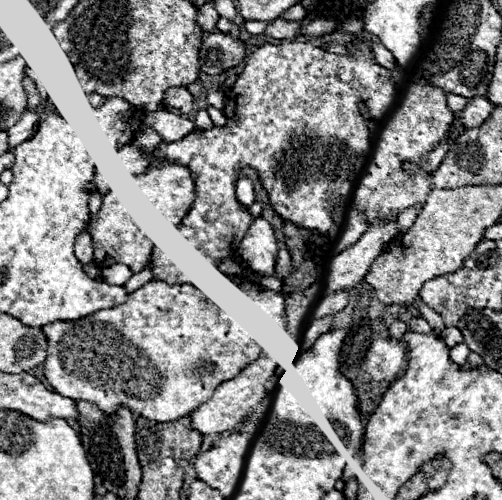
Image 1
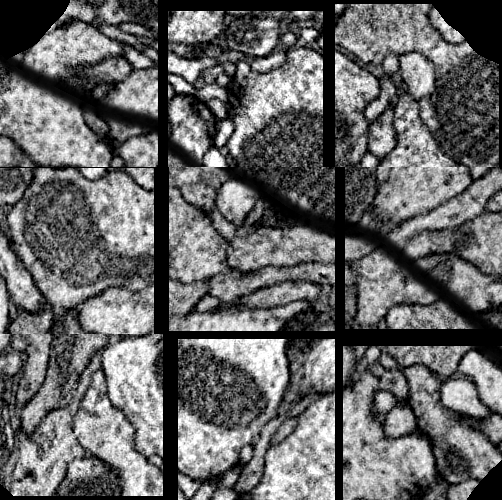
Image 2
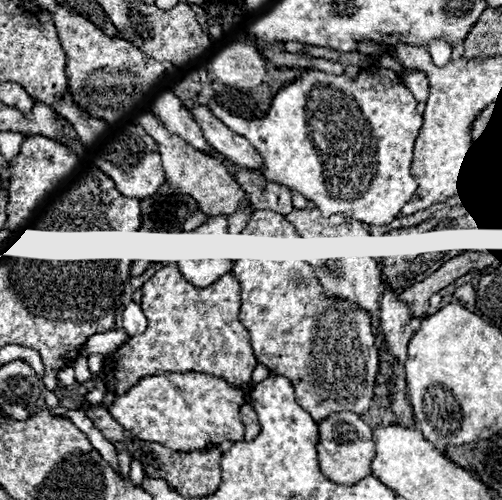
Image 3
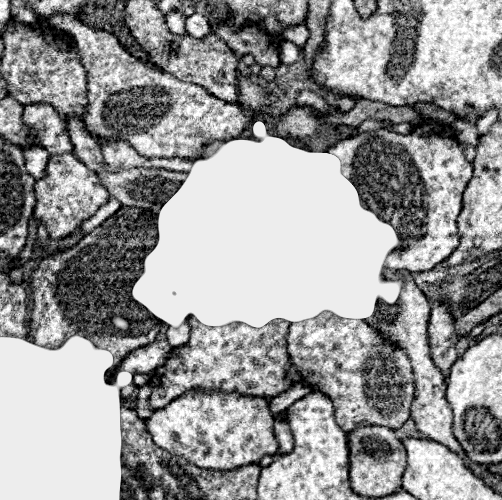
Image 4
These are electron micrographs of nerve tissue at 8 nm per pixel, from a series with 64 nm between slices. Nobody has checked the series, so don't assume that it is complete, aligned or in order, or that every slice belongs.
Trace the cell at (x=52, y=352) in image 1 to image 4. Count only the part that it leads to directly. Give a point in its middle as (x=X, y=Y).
(x=370, y=379)

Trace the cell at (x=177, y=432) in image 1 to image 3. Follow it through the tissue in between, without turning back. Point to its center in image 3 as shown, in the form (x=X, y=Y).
(x=403, y=267)

